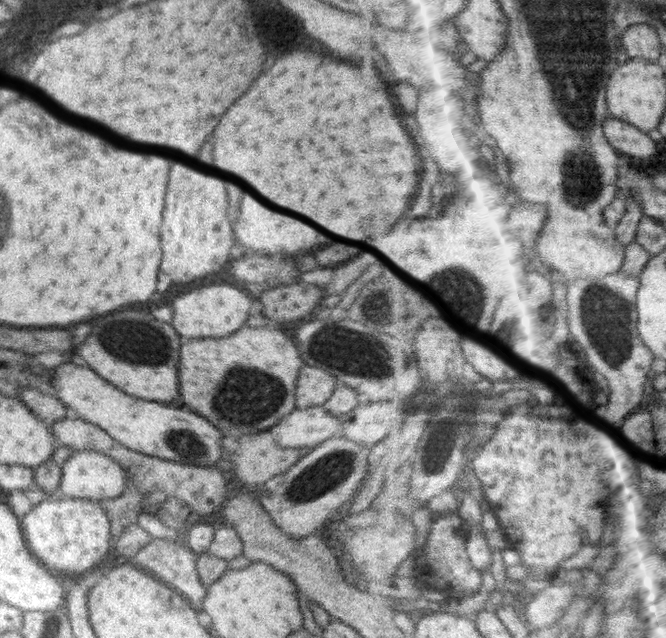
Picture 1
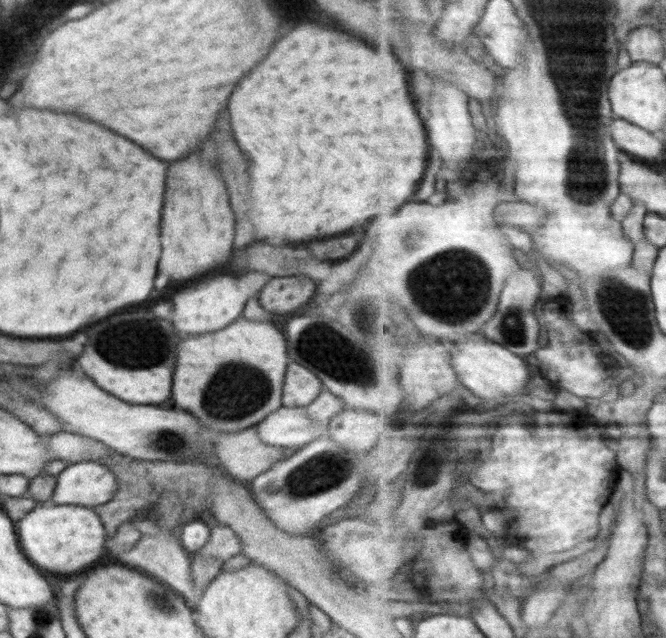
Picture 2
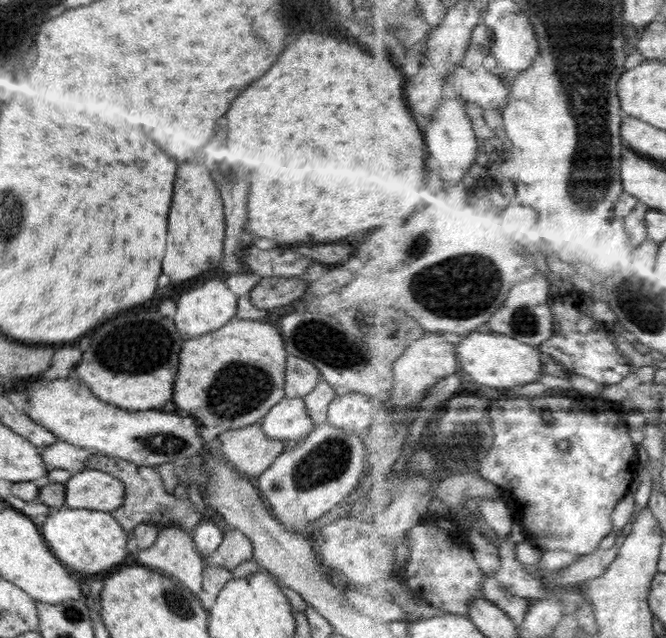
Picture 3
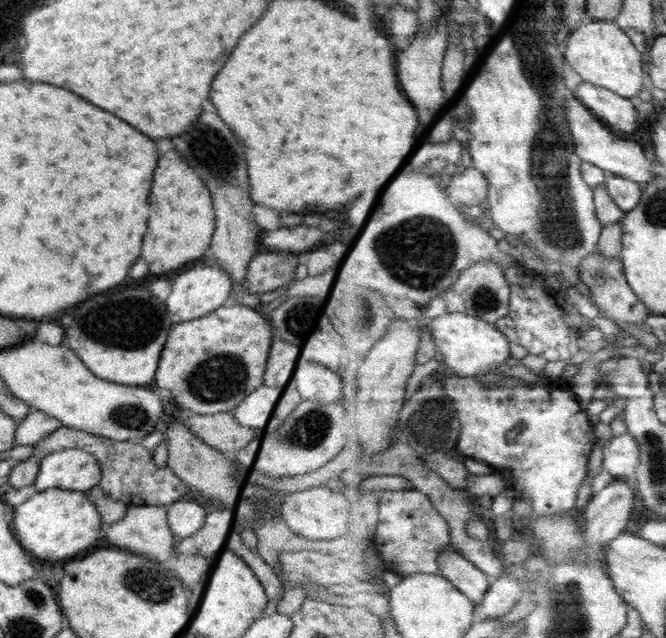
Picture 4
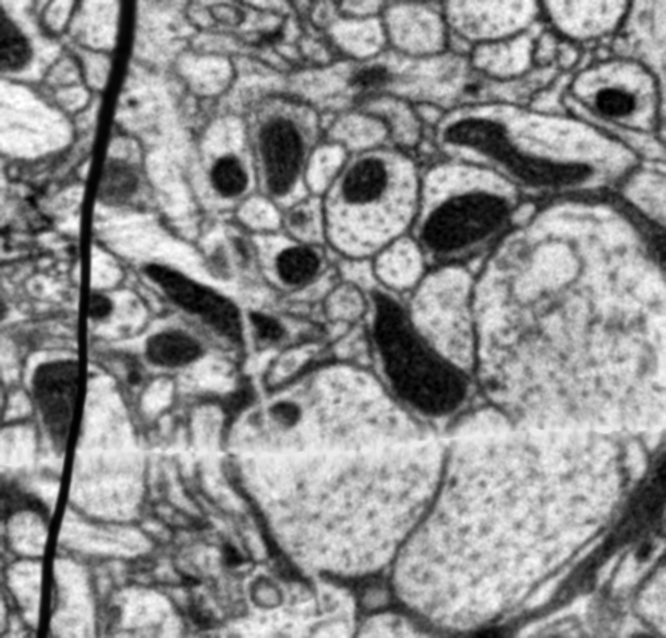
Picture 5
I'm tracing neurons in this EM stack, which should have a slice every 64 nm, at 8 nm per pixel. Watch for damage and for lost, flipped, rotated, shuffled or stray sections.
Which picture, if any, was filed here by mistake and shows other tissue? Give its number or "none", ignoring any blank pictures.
none

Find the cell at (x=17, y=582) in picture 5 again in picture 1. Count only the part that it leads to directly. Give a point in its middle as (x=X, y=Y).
(x=640, y=92)

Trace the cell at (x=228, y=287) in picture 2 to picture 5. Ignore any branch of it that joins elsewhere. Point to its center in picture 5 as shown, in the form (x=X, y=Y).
(x=399, y=265)

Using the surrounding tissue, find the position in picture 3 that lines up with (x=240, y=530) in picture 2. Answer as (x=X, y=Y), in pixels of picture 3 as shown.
(x=248, y=532)

